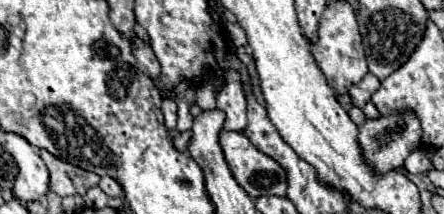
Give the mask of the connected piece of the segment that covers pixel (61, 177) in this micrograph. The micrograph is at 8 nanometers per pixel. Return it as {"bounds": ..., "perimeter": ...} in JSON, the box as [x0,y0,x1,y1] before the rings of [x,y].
{"bounds":[40,151,100,197],"perimeter":[[[40,151],[40,157],[44,159],[48,171],[50,171],[50,189],[58,193],[60,197],[66,195],[86,195],[90,187],[96,187],[100,177],[96,173],[88,173],[84,169],[78,169],[66,161],[56,159],[48,151]]]}

